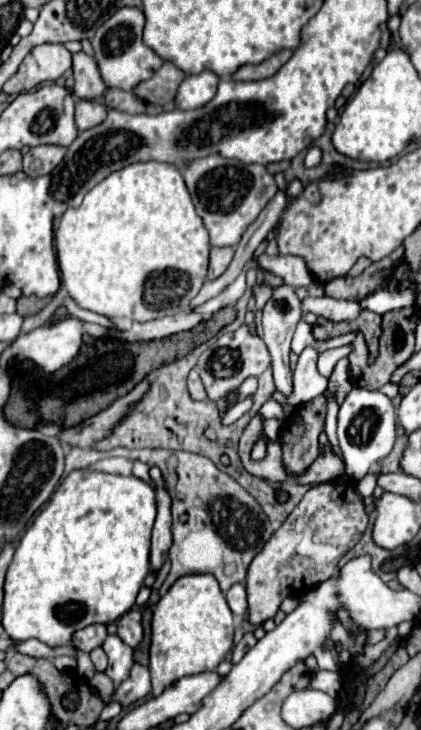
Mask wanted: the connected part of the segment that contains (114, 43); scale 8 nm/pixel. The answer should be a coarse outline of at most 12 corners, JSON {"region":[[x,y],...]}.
{"region":[[141,8],[93,36],[107,88],[135,90],[163,60],[143,44]]}

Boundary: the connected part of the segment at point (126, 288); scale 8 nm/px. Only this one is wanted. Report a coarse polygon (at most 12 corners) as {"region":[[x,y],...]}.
{"region":[[181,170],[111,172],[55,230],[81,308],[187,312],[209,234]]}

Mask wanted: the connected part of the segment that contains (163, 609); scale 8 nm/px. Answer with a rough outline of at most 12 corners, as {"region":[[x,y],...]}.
{"region":[[183,576],[153,612],[153,696],[215,670],[233,612],[213,576]]}

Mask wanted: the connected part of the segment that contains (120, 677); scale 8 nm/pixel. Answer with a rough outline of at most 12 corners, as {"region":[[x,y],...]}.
{"region":[[107,636],[107,676],[119,686],[133,666],[133,648]]}

